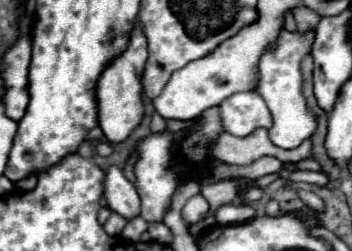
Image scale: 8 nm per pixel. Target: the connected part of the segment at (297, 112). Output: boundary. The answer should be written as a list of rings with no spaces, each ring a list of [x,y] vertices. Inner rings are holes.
[[[283,29],[275,49],[265,53],[265,57],[261,57],[261,63],[259,63],[261,81],[259,81],[255,91],[267,101],[267,107],[269,107],[273,121],[275,121],[275,125],[269,129],[269,137],[277,147],[283,147],[283,149],[297,147],[303,139],[311,137],[311,133],[317,127],[315,117],[307,111],[305,97],[301,93],[303,77],[301,77],[301,71],[299,71],[301,59],[311,51],[313,35],[315,35],[313,31],[299,35],[299,33],[289,33],[289,31]]]

